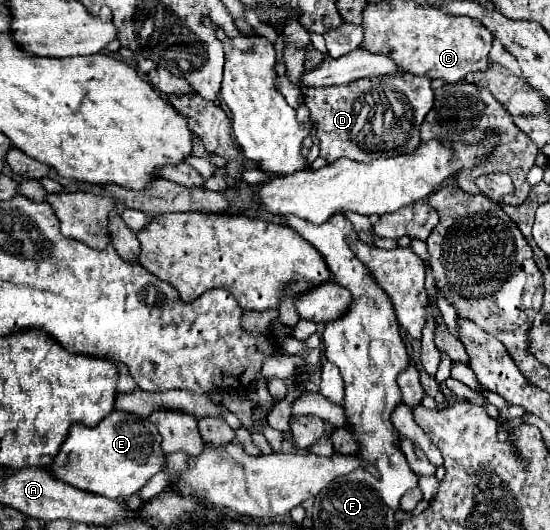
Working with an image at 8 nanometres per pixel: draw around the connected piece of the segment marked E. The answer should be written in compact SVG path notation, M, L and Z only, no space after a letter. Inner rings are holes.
M113 410L99 426L87 428L75 424L69 430L69 438L63 444L61 454L55 458L51 472L91 494L99 494L111 500L121 500L137 494L157 472L163 470L165 454L161 450L161 434L147 418Z

